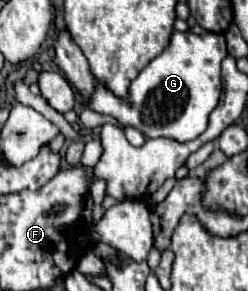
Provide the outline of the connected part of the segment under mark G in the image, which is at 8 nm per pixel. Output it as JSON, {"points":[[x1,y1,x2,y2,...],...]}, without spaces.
{"points":[[174,31,172,37,170,37,170,45,158,57,154,57,138,73,138,77,132,81,126,99,118,99,112,91,108,91,104,85,98,83,88,105,90,105,92,111,98,111,98,113,114,117,124,127,136,127,146,137,168,137,168,139,176,139,180,143,192,141,192,139,196,139,198,135,204,133,204,129,208,125,208,115,218,105,220,91,222,91,222,85,220,85,220,63,226,57,226,53,228,53,226,51,226,41,224,41,222,35,216,35,216,33,196,35,192,31,186,31,186,33]]}

